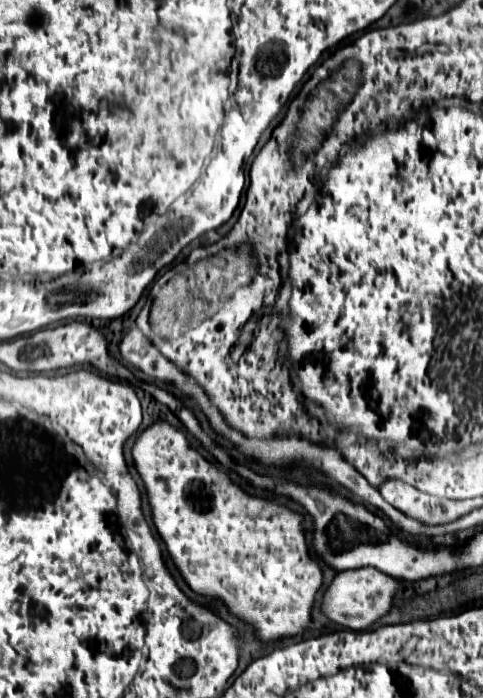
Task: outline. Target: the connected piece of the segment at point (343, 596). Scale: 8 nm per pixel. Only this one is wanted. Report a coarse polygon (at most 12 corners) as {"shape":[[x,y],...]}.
{"shape":[[373,568],[337,574],[323,612],[367,630],[391,610],[399,582]]}

